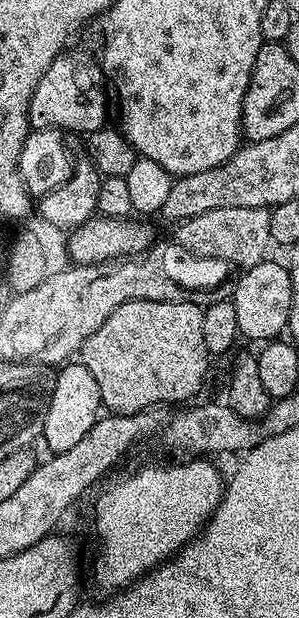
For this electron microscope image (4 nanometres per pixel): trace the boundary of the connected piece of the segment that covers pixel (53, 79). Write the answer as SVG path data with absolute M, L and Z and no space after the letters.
M63 51L44 71L30 104L30 128L60 129L70 135L89 135L107 124L106 101L90 90L90 57L86 53Z

